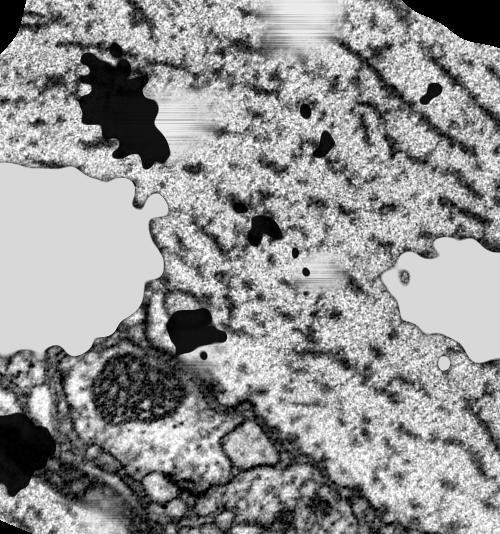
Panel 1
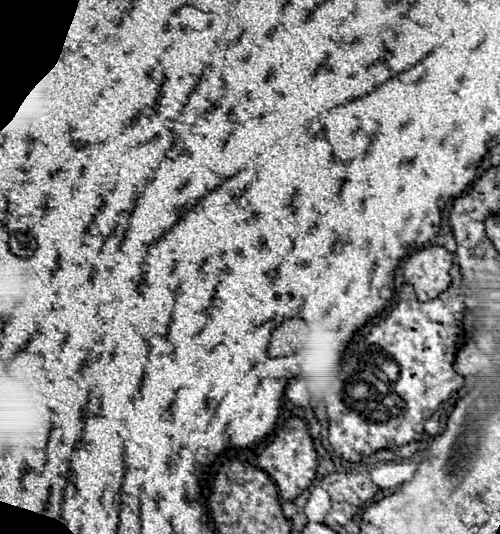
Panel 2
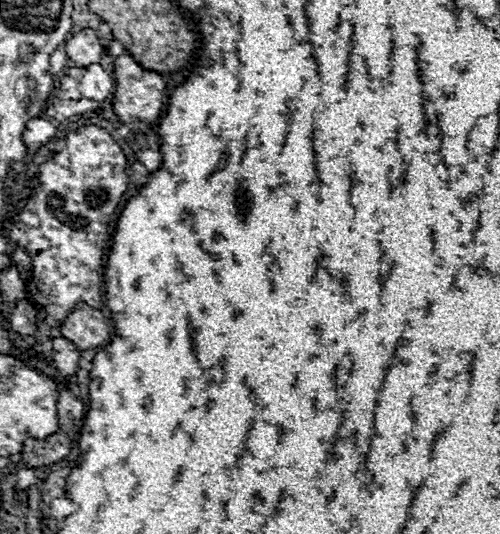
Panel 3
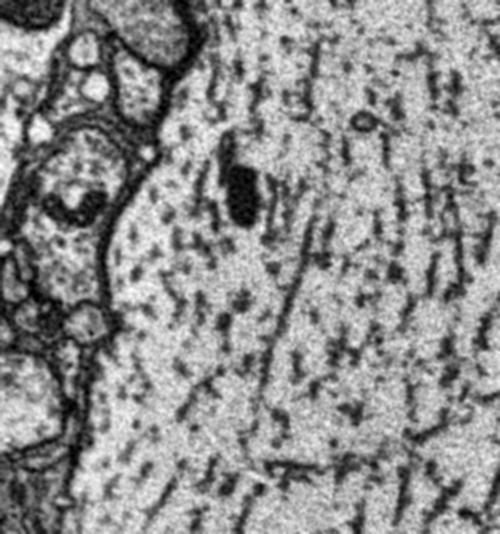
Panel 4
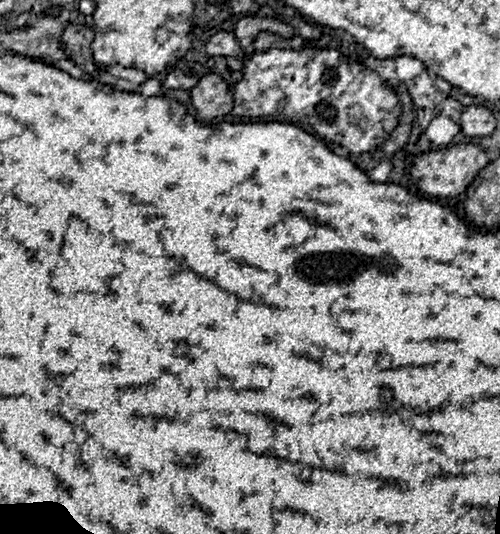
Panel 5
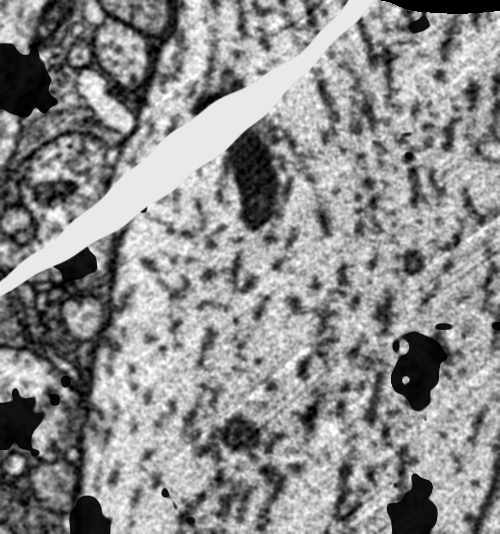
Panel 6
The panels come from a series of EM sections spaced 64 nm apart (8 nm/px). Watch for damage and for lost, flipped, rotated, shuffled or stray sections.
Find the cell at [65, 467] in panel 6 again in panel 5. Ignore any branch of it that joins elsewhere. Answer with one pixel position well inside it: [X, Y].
[76, 40]

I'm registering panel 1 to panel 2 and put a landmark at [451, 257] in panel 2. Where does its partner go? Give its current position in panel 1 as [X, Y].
[261, 468]

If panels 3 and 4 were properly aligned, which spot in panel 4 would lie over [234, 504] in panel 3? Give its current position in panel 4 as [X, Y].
[234, 504]

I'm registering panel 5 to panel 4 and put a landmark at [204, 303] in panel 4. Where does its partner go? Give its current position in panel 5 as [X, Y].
[218, 218]

